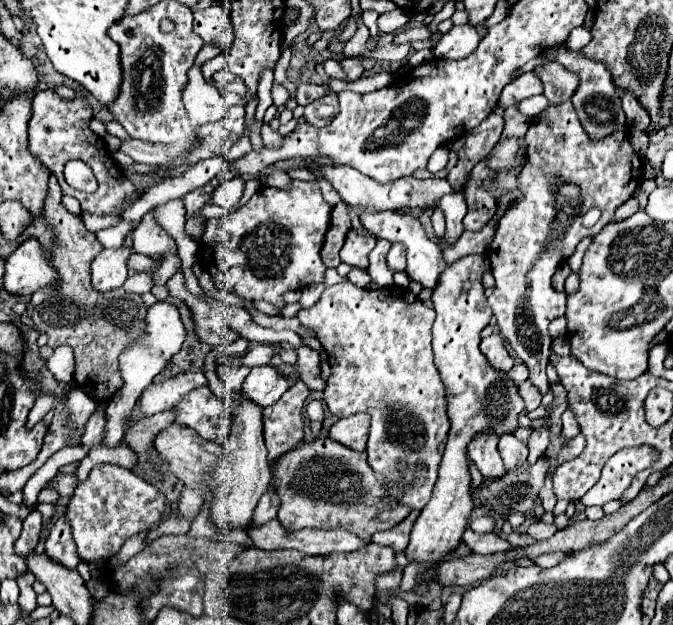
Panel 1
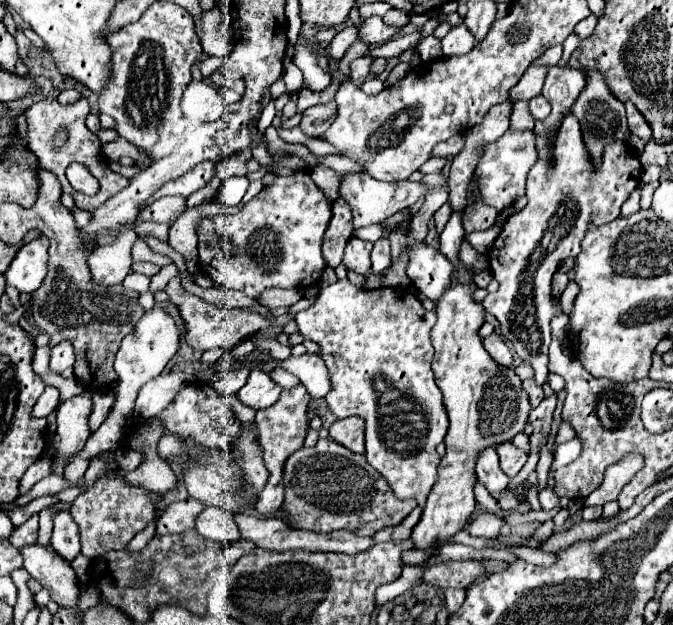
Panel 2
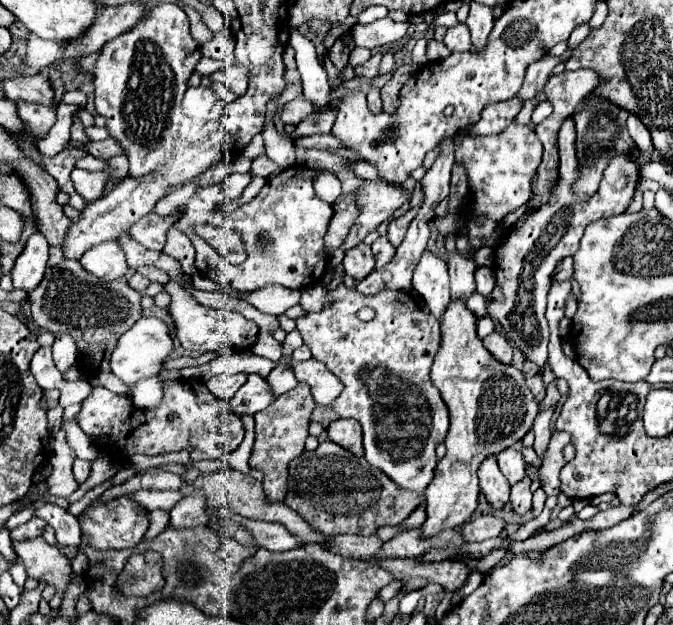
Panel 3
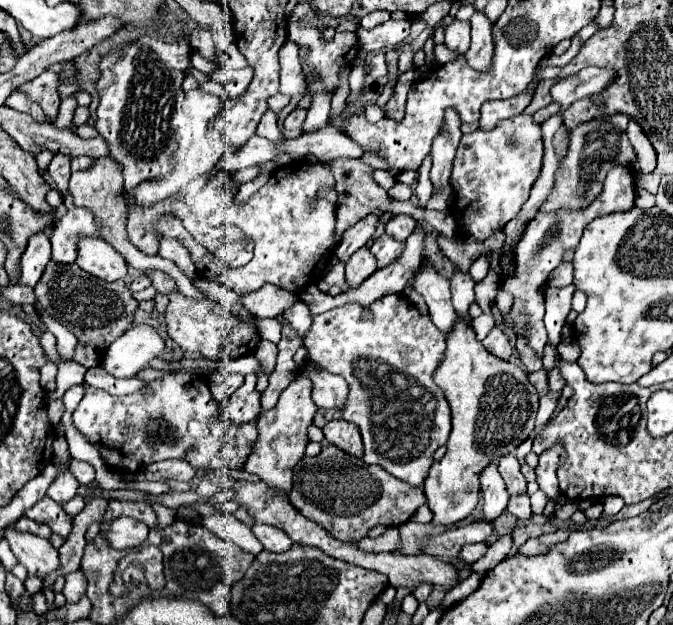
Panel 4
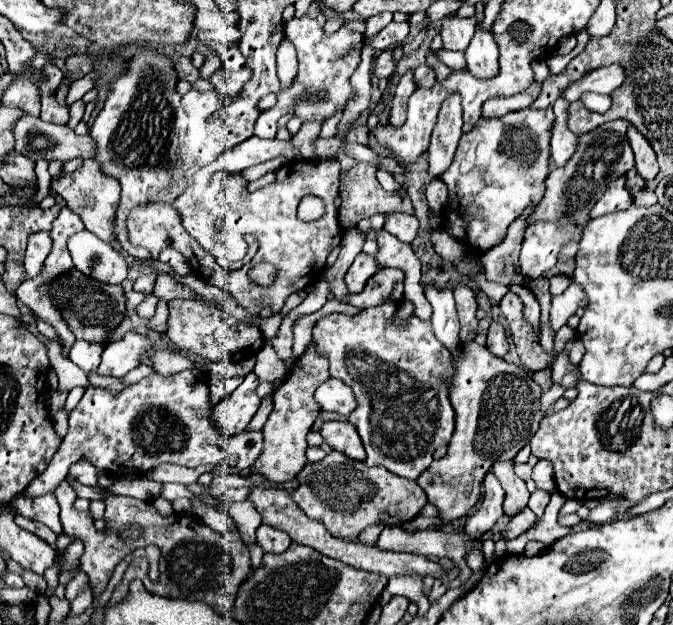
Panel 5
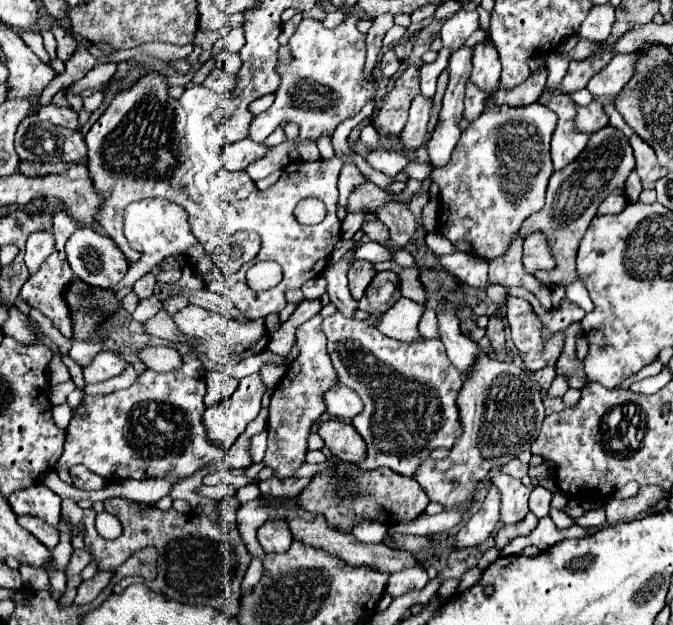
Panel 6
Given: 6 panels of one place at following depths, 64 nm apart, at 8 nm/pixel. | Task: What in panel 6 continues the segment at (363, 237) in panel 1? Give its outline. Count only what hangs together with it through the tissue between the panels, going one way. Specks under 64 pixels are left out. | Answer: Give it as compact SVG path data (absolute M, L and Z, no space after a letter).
M356 260L348 272L348 286L350 286L350 292L352 292L352 298L360 298L366 290L366 286L370 284L370 280L374 278L376 270L372 266L372 262L368 260Z

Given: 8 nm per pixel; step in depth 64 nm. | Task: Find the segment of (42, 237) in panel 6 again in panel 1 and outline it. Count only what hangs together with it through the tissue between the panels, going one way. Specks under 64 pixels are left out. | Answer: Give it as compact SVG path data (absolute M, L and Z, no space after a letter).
M28 238L8 256L2 286L12 296L30 296L42 286L54 282L58 278L56 274L58 270L44 258L40 242Z

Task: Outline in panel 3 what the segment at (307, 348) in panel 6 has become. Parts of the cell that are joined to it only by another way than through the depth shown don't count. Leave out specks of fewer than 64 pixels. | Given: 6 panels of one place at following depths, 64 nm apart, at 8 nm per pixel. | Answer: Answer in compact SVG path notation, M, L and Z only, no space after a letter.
M298 384L296 388L284 392L270 404L266 410L254 414L256 420L256 442L250 456L250 466L256 466L264 472L264 494L268 504L280 502L286 496L286 478L288 478L288 464L300 452L304 452L304 440L308 436L310 414L314 408L314 398L306 384Z

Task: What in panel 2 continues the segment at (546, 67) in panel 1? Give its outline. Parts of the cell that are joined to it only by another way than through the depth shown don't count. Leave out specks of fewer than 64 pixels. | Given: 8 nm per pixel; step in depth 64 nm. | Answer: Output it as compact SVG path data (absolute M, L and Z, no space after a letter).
M550 66L546 74L546 82L542 88L542 94L552 104L552 112L546 120L534 126L534 132L540 132L542 136L552 136L556 128L560 126L560 120L564 114L572 108L576 96L584 88L584 72L574 70L570 66Z

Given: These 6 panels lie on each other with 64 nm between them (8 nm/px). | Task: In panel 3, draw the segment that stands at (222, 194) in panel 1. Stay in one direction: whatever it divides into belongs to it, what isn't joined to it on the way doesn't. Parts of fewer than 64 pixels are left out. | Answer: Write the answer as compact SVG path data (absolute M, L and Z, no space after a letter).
M230 174L226 178L226 190L228 190L228 200L238 200L242 196L242 190L248 186L252 180L252 174Z

